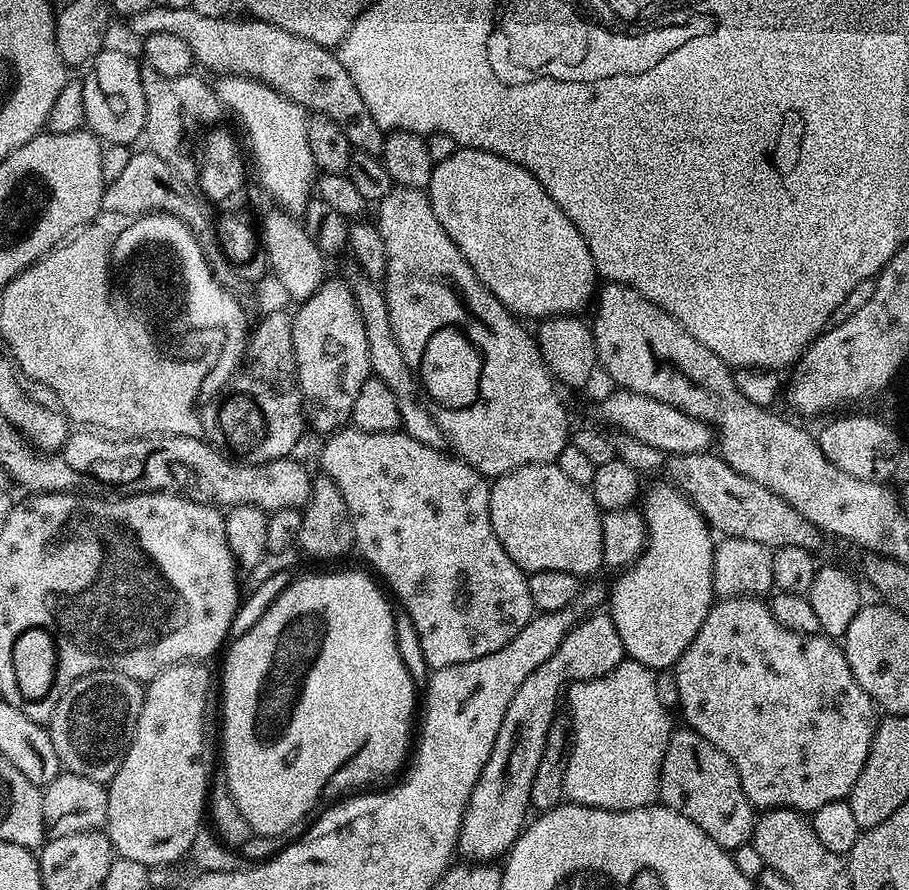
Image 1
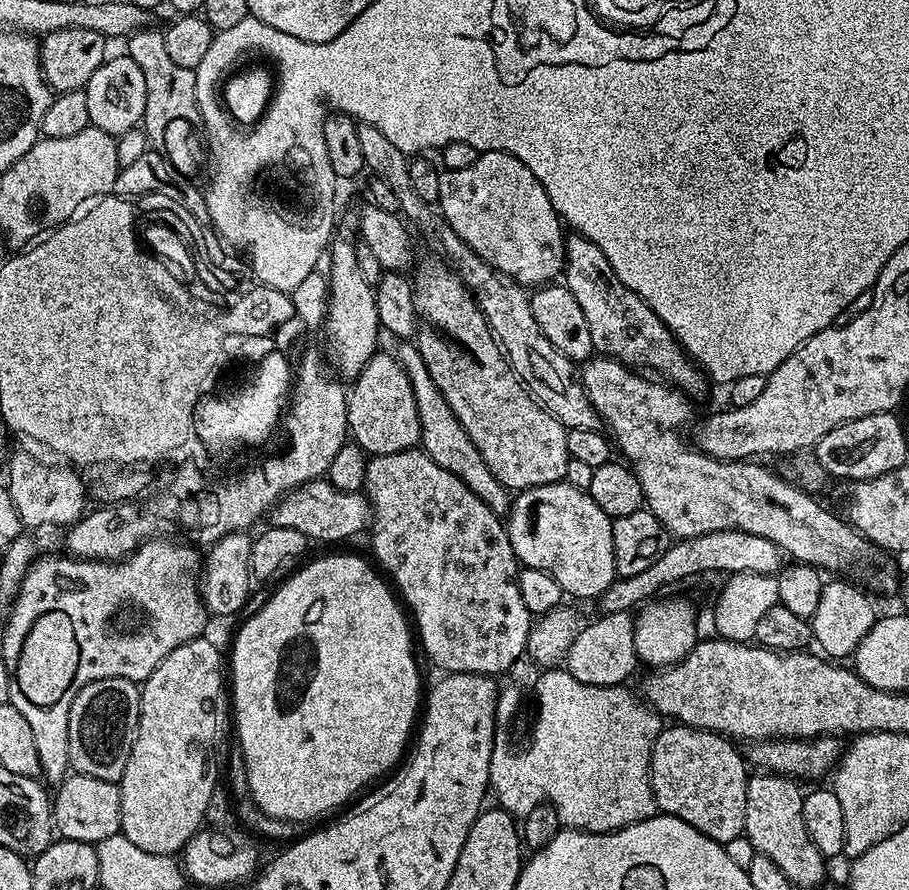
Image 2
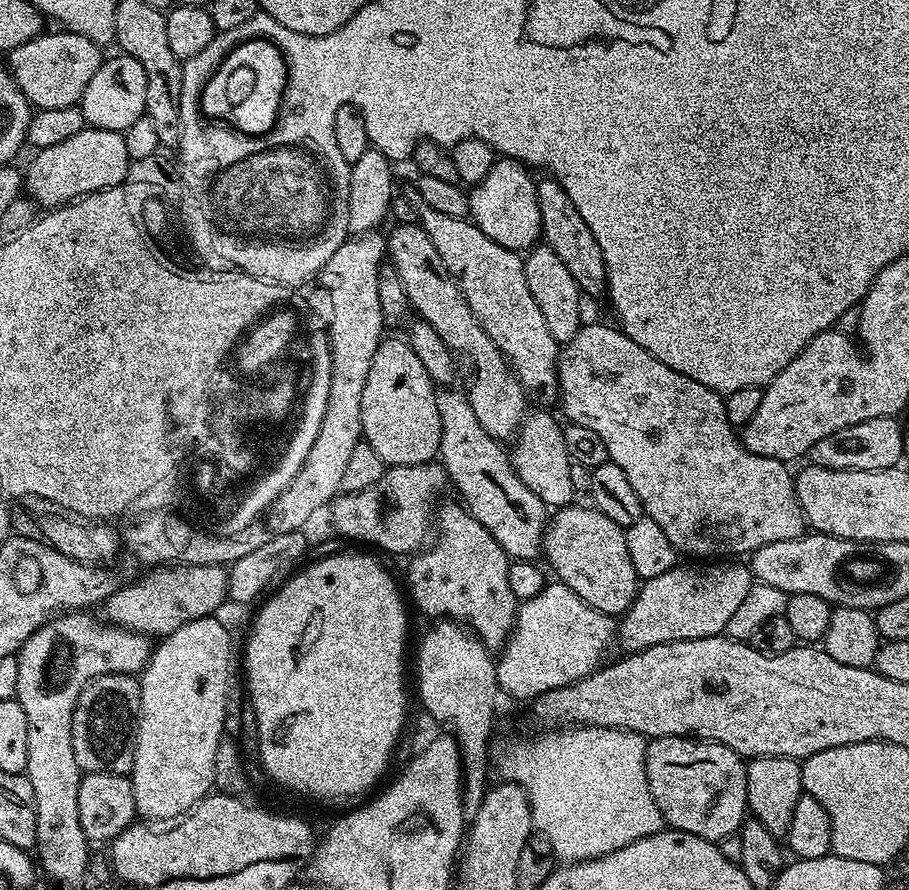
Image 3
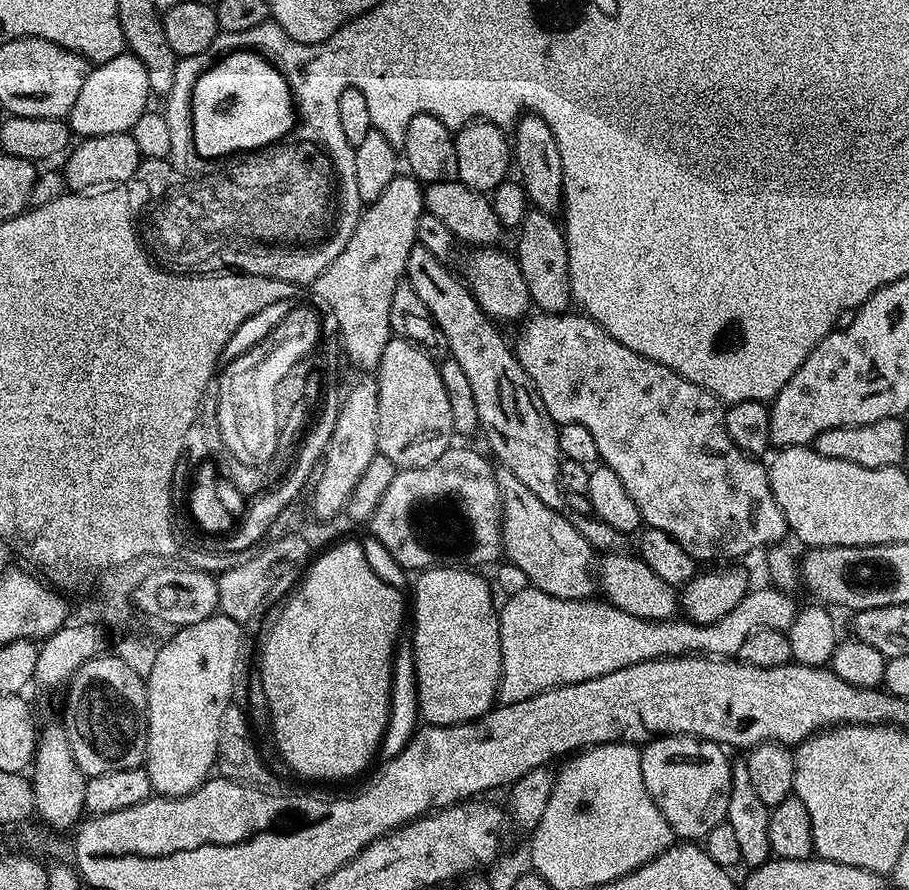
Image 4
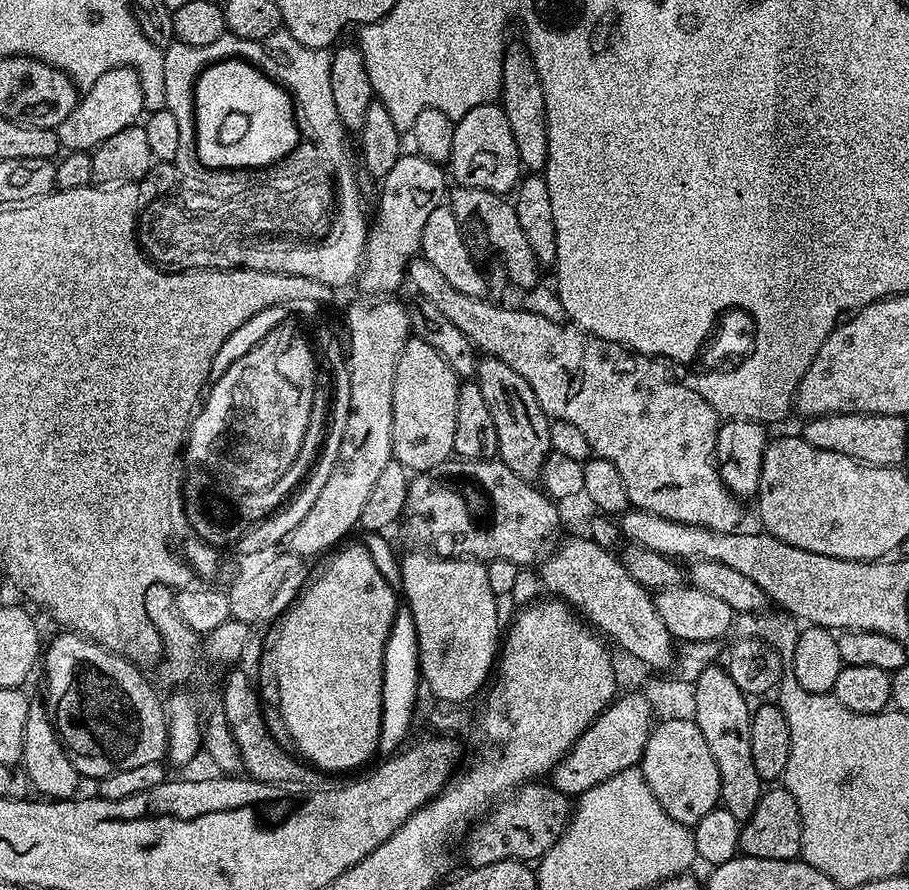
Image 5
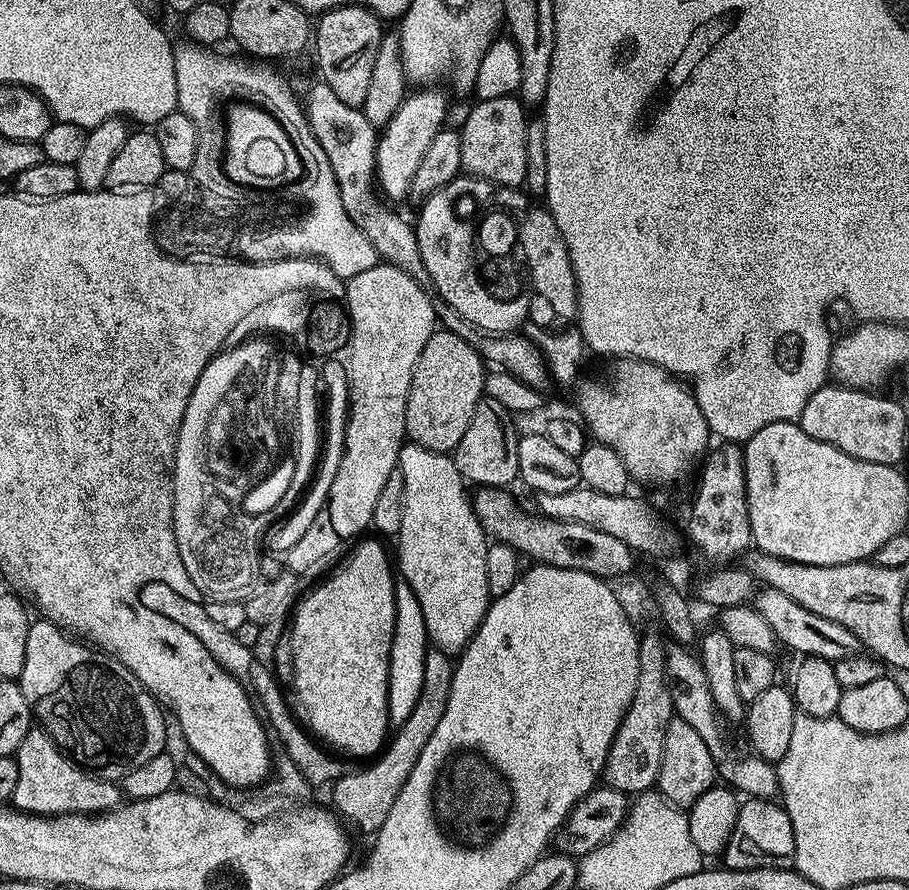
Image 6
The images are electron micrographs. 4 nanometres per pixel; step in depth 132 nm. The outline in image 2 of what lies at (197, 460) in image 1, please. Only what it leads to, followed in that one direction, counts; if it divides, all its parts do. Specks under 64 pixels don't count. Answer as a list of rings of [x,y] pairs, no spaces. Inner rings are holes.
[[[326,478],[308,480],[298,484],[283,498],[271,505],[271,527],[286,526],[290,530],[298,530],[298,534],[307,536],[309,541],[316,540],[348,540],[370,524],[368,497],[360,492],[343,492],[338,490]]]

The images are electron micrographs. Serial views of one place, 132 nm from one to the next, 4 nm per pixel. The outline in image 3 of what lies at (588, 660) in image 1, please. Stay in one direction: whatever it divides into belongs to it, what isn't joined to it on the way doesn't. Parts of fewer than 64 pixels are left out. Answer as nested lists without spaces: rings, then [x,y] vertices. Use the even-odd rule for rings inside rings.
[[[744,562],[684,563],[639,585],[631,608],[618,620],[621,653],[641,652],[666,642],[721,635],[754,585],[751,567]]]

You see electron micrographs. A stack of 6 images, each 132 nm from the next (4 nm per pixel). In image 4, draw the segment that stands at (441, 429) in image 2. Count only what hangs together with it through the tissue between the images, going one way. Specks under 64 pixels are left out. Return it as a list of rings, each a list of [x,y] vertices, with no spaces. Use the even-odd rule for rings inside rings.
[[[502,466],[495,473],[496,484],[499,486],[501,495],[501,549],[505,559],[525,571],[531,587],[538,588],[542,592],[560,599],[589,599],[596,590],[593,578],[596,554],[589,542],[572,526],[565,513],[539,501],[510,471]]]

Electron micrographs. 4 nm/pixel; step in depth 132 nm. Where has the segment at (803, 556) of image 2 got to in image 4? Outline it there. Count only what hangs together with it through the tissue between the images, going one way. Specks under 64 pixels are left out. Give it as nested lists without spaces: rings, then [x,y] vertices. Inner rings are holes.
[[[555,312],[529,315],[523,321],[522,327],[524,329],[517,334],[516,340],[514,339],[516,357],[526,370],[526,374],[534,382],[550,418],[555,420],[557,425],[581,424],[586,426],[586,430],[590,430],[594,443],[598,445],[598,454],[603,467],[614,470],[618,474],[618,478],[622,478],[622,486],[626,486],[630,498],[634,498],[634,506],[638,506],[641,521],[647,527],[666,530],[666,534],[670,534],[670,538],[674,538],[674,542],[678,542],[678,546],[682,546],[682,550],[686,550],[686,554],[690,554],[697,562],[732,560],[735,556],[744,556],[747,552],[754,551],[755,548],[764,550],[769,546],[779,545],[783,541],[780,539],[789,535],[788,523],[778,502],[774,502],[774,494],[770,490],[768,469],[763,463],[760,465],[761,461],[757,457],[750,456],[738,446],[734,446],[730,434],[726,434],[725,405],[721,400],[712,392],[707,392],[701,384],[695,384],[692,380],[682,378],[674,370],[667,368],[665,364],[660,364],[657,360],[651,360],[626,346],[622,346],[614,338],[610,338],[610,334],[606,334],[606,330],[602,330],[602,326],[598,326],[586,314],[572,315]]]

